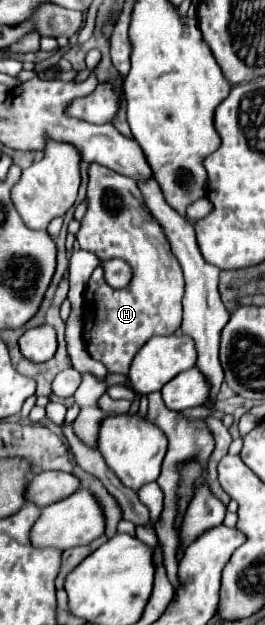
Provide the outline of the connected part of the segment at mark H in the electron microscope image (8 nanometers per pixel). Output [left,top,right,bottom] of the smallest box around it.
[77,164,185,374]

